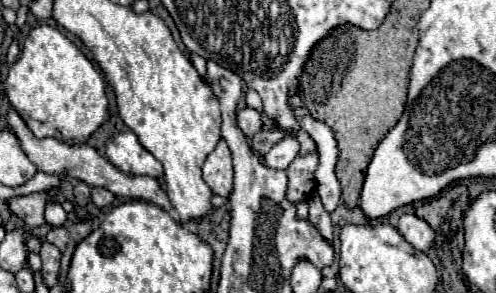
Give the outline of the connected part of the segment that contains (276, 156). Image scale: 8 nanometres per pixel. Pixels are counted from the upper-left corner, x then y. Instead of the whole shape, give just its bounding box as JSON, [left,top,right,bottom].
[263,136,299,170]

